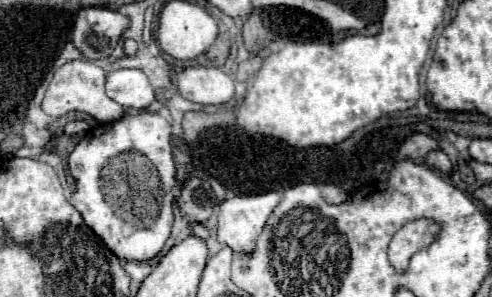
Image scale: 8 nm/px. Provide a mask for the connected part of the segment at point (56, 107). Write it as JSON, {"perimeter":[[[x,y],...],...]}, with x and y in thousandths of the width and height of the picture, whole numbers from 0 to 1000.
{"perimeter":[[[183,202],[134,209],[130,222],[122,222],[114,236],[114,249],[98,290],[93,323],[85,337],[85,370],[110,397],[130,391],[134,377],[171,377],[211,418],[244,404],[252,391],[252,364],[215,323],[211,263],[215,263],[215,242],[203,222],[187,215]]]}

